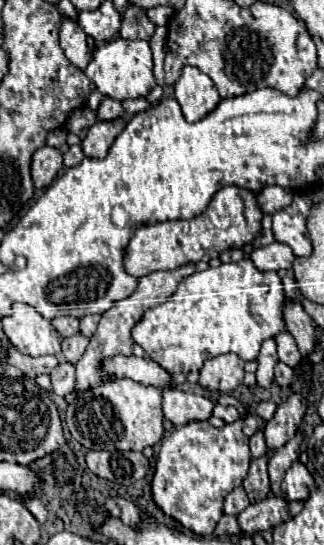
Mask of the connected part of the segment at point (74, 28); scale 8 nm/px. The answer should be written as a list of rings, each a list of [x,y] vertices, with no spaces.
[[[66,18],[62,20],[62,28],[60,28],[60,46],[66,58],[80,70],[84,70],[92,60],[92,48],[88,48],[84,30],[76,22]]]

